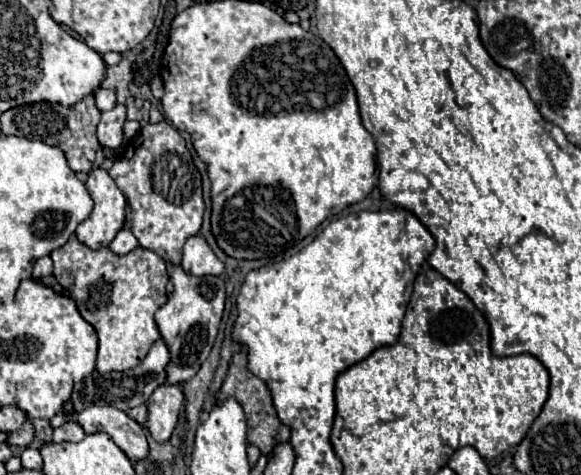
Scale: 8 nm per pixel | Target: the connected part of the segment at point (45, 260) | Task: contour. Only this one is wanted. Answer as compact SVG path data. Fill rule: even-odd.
M42 257L34 263L34 279L46 277L46 275L52 275L52 259L50 257Z

